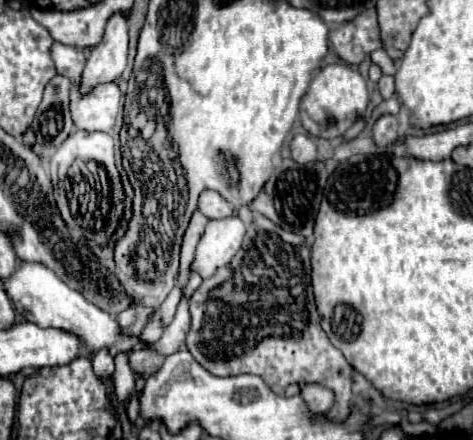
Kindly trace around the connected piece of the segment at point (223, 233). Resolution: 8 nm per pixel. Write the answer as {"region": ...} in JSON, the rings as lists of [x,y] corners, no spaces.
{"region":[[[239,216],[209,220],[205,226],[205,234],[197,244],[191,270],[199,272],[201,278],[213,276],[217,268],[231,262],[235,252],[241,248],[243,236],[245,224],[239,220]]]}

